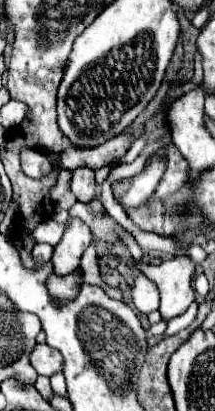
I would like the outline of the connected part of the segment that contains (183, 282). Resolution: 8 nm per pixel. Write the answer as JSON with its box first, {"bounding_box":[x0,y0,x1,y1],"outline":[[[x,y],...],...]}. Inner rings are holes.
{"bounding_box":[127,255,195,321],"outline":[[[177,255],[171,261],[163,261],[161,265],[152,266],[143,261],[130,261],[127,264],[132,269],[138,269],[155,281],[161,293],[159,313],[165,321],[181,315],[193,301],[195,291],[191,287],[191,279],[195,275],[195,263],[185,255]]]}

